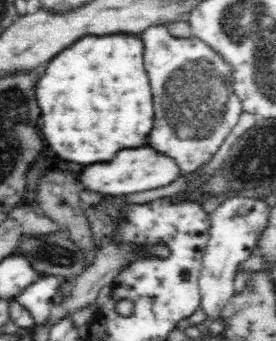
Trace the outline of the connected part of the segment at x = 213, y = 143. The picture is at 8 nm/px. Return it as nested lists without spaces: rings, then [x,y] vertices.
[[[167,25],[148,27],[138,37],[144,43],[144,67],[148,71],[154,95],[154,129],[150,131],[148,143],[158,153],[162,151],[174,160],[184,175],[196,172],[212,160],[243,112],[242,102],[234,94],[230,83],[232,68],[198,37],[173,37]]]

